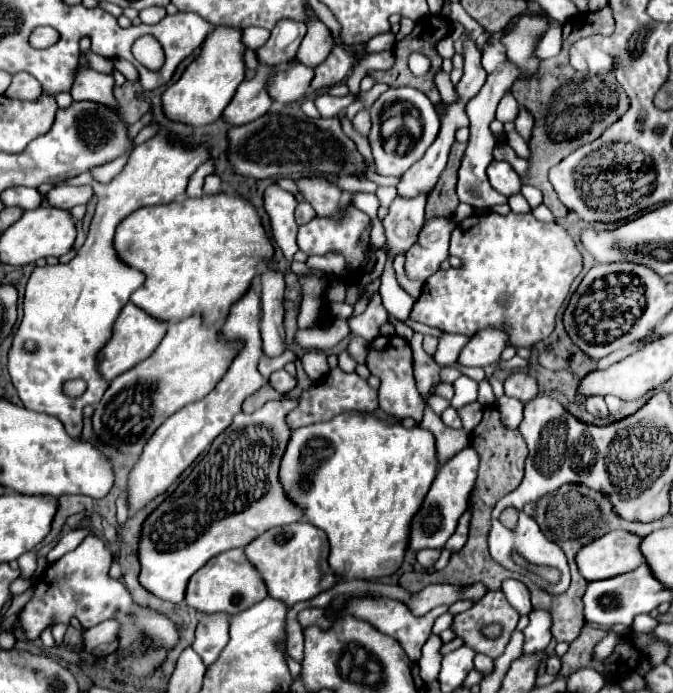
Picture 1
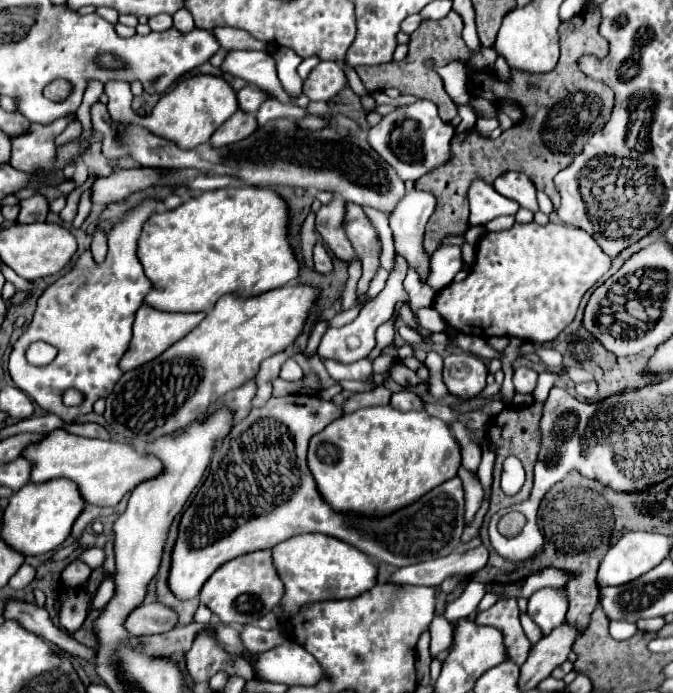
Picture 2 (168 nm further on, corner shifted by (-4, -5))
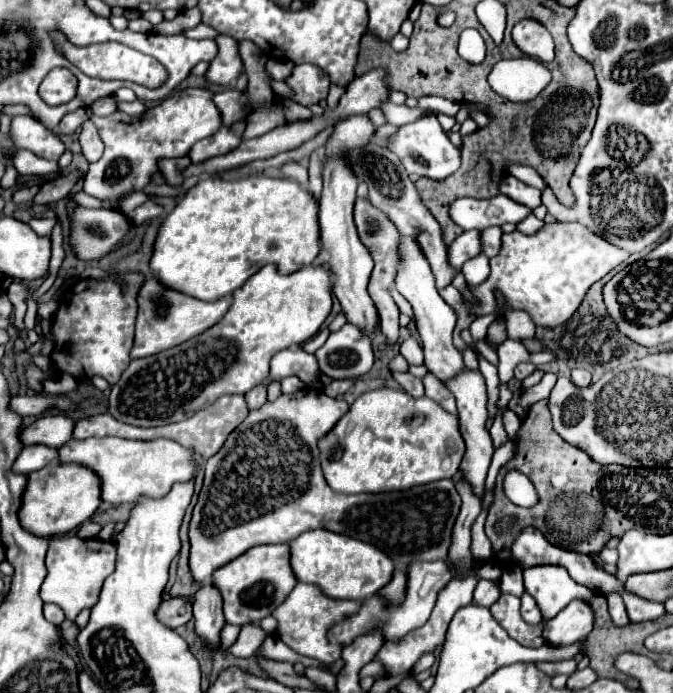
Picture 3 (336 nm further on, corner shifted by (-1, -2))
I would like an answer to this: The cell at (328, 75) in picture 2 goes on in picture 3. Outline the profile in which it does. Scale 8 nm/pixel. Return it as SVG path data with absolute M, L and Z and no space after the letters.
M309 63L295 65L293 73L285 79L285 83L293 91L293 95L289 99L299 105L305 105L305 107L327 99L329 85L331 85L329 75Z

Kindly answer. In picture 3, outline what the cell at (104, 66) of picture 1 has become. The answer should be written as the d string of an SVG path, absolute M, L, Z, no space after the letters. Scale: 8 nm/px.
M183 89L151 107L141 117L129 117L121 111L109 117L91 115L105 143L105 153L97 163L89 165L83 191L101 201L119 201L133 191L143 191L151 183L151 175L159 171L159 159L185 157L197 141L219 131L221 115L211 97L213 93L205 89Z

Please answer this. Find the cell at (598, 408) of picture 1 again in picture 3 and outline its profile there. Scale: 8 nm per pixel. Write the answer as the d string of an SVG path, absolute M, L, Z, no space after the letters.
M575 368L575 369L572 369L572 372L571 372L571 380L573 381L573 383L575 383L575 385L583 388L591 384L592 375L586 369Z

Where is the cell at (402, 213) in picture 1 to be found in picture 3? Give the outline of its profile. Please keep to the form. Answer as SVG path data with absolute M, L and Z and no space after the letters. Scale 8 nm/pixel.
M345 323L337 333L331 333L329 339L321 349L315 351L315 357L319 361L319 369L323 375L333 379L357 379L371 371L373 367L373 349L371 339L367 339L357 327Z

